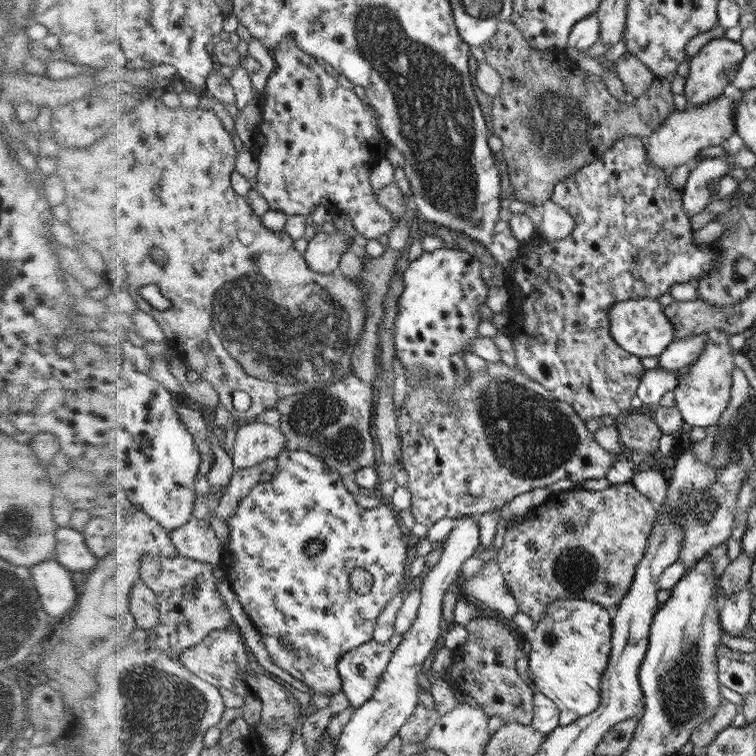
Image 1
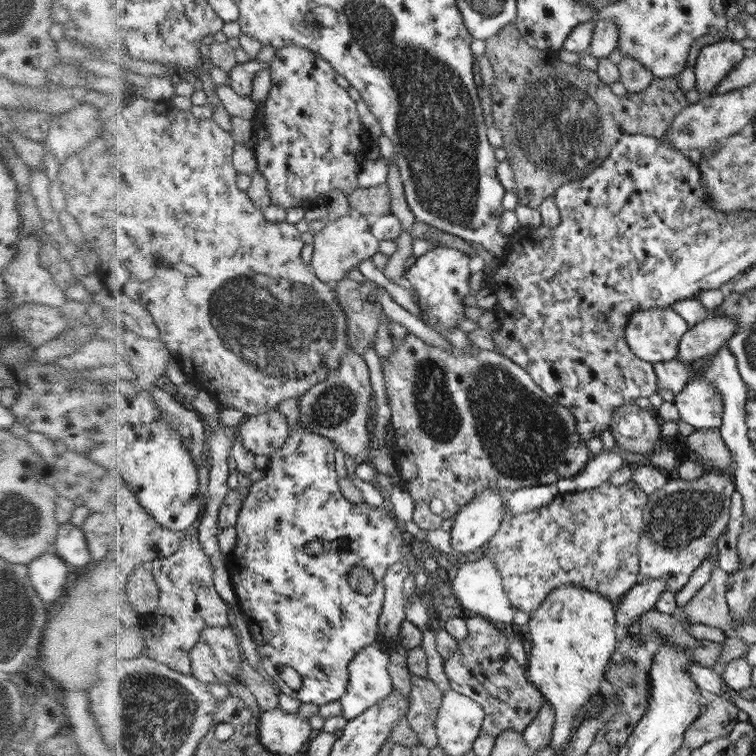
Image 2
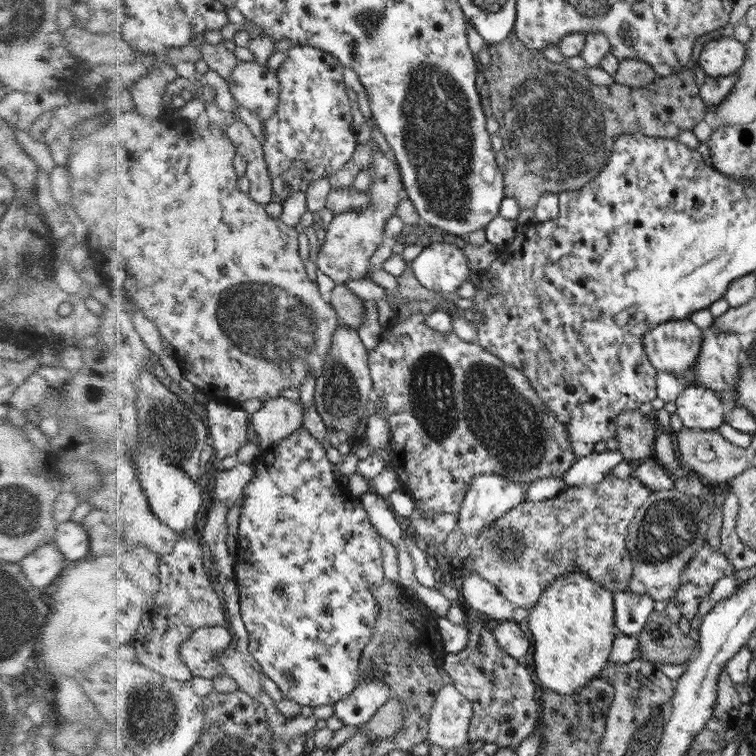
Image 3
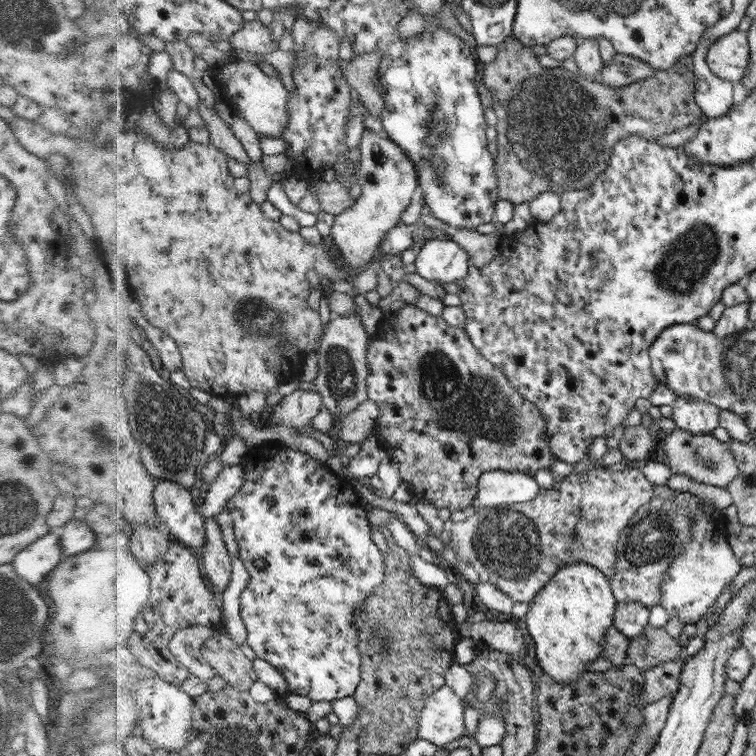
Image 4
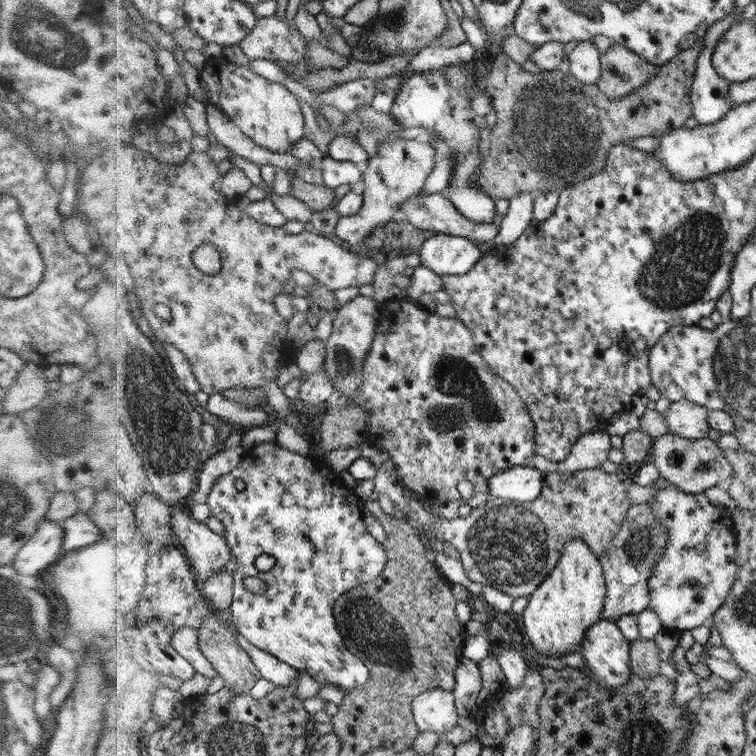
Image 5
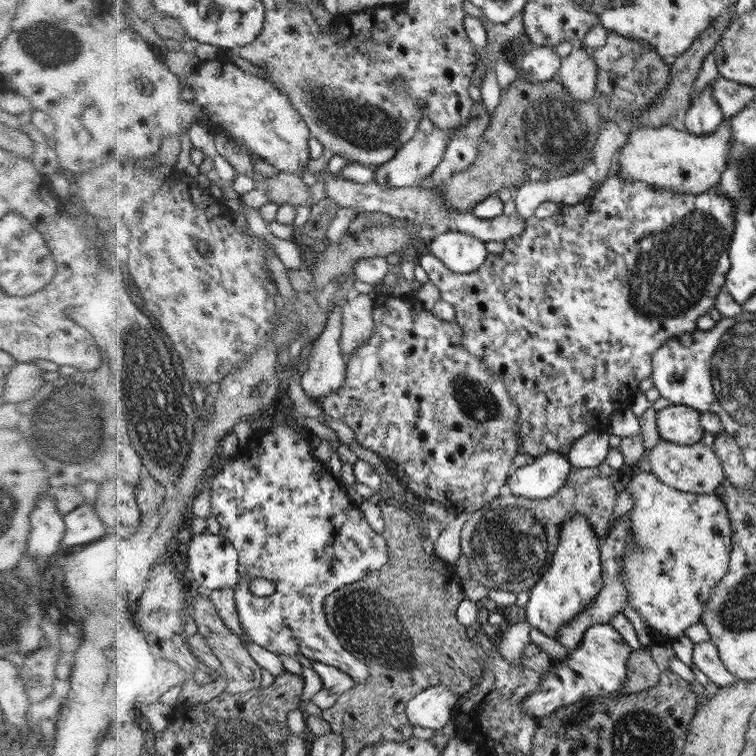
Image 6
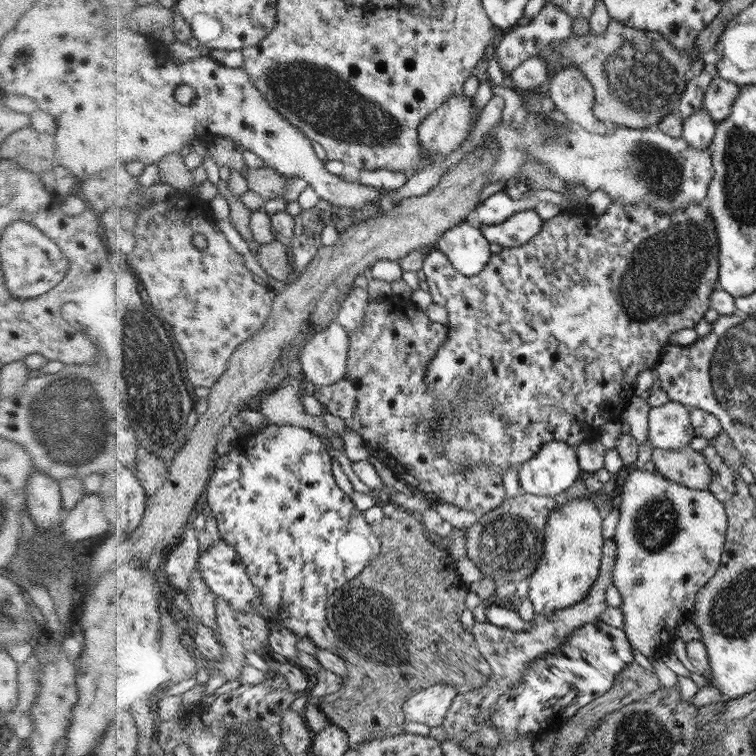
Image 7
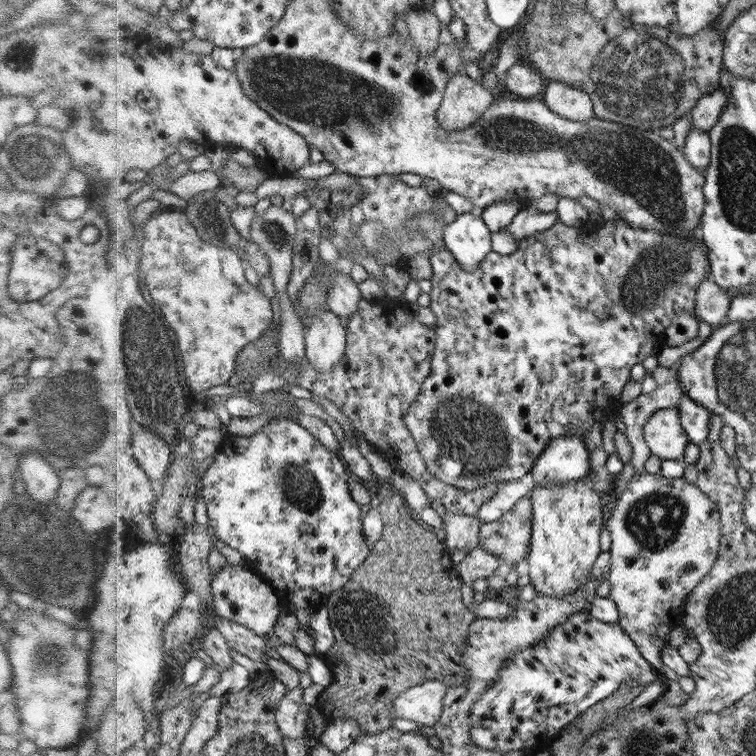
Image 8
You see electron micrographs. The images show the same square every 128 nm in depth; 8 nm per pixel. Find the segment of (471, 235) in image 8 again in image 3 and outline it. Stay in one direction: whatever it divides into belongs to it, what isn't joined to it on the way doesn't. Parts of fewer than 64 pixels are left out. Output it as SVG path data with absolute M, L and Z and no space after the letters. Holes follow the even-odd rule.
M426 242L424 249L410 263L412 272L420 281L420 284L433 291L435 296L441 299L447 297L448 294L452 294L452 292L456 292L473 274L463 249L451 243Z

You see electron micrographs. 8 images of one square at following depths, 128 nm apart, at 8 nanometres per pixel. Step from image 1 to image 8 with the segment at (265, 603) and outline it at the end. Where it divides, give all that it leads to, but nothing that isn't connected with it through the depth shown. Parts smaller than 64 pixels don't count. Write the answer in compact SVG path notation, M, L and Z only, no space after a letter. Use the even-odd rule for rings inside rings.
M292 417L274 419L272 424L264 427L258 434L250 437L240 437L231 435L223 446L222 452L213 461L207 464L207 472L201 479L203 489L203 500L208 506L209 524L215 536L239 550L256 572L262 575L276 590L286 604L287 612L295 611L297 608L309 610L312 614L321 605L325 604L330 596L342 590L364 560L371 554L371 548L366 543L364 532L362 532L362 522L360 522L360 502L356 502L356 494L350 492L348 480L354 477L342 455L332 452L316 437L310 430L300 425Z

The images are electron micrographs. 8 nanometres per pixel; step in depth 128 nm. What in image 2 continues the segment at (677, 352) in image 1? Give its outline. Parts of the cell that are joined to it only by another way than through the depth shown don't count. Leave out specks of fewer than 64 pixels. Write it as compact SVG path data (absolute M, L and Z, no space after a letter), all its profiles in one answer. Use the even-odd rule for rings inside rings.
M718 314L690 327L680 339L677 358L693 362L714 354L740 328L735 320Z

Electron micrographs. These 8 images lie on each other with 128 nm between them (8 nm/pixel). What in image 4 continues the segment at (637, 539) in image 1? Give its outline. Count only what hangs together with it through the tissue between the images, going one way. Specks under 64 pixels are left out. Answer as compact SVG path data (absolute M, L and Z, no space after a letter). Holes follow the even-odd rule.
M589 466L580 473L558 478L552 488L540 489L534 500L523 504L501 504L494 508L481 508L467 513L466 520L452 523L450 542L456 551L456 570L474 584L488 581L505 592L515 602L530 603L542 588L565 566L573 562L591 563L608 578L615 576L618 544L623 530L635 512L655 497L653 484L636 469L615 472L610 468Z

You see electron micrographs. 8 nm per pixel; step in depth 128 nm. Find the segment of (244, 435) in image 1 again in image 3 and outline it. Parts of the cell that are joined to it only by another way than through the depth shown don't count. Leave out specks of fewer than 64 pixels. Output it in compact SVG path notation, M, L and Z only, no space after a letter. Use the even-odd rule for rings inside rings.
M283 397L270 400L257 413L252 415L252 425L254 425L260 439L262 451L274 450L282 445L286 438L304 428L304 402L301 398L296 401Z

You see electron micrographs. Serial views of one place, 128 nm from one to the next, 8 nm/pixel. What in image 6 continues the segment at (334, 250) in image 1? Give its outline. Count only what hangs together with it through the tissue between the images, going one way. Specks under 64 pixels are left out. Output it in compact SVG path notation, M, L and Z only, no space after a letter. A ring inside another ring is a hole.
M434 126L432 133L416 131L415 136L404 144L395 154L395 158L384 165L378 165L375 169L375 184L390 189L416 187L424 177L428 177L434 167L442 160L446 145L450 141L450 133L454 129L438 129Z

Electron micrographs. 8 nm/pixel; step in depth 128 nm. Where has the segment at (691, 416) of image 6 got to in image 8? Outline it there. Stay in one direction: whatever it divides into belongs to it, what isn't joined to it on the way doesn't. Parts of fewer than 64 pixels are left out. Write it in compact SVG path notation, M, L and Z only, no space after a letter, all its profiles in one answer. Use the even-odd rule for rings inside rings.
M676 407L654 412L644 425L642 435L651 454L662 461L682 461L690 442Z

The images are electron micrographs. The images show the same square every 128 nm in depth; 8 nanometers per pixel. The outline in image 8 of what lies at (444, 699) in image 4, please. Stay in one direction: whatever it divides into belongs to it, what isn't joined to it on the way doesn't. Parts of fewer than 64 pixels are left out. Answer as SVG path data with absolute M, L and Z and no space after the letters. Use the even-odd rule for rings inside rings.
M427 680L410 687L392 702L397 718L412 720L419 725L433 726L443 714L443 700L447 685L439 680Z

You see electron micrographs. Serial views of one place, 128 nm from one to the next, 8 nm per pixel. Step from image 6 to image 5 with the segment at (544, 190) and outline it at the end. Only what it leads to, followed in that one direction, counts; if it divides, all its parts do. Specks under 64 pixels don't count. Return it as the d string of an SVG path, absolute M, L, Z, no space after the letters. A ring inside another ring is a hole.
M522 192L509 201L507 213L493 238L493 248L501 249L504 245L512 244L533 221L533 200L536 193Z

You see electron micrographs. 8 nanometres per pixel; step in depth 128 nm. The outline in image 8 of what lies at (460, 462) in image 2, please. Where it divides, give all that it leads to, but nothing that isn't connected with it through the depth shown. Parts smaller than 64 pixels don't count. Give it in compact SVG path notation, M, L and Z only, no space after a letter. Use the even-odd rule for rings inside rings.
M361 299L359 312L350 318L347 324L349 345L347 356L343 361L336 365L332 373L320 373L311 361L307 361L298 369L299 374L292 377L294 384L306 388L317 399L322 397L336 404L350 419L356 434L366 439L374 450L392 465L397 478L402 475L410 476L419 482L430 499L440 501L449 512L476 515L480 507L497 493L499 485L488 484L473 491L447 485L426 470L426 464L416 448L415 440L404 426L404 415L422 392L423 382L431 371L431 360L438 333L435 326L422 324L415 315L412 316L404 308L400 310L400 308L386 306L382 314L376 314L374 304L366 299Z

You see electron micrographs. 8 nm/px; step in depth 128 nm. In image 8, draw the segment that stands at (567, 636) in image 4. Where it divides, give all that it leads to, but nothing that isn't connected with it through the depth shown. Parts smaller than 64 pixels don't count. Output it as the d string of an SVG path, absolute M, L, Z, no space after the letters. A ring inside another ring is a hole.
M578 479L562 485L536 485L530 498L534 507L531 550L526 558L530 583L544 596L574 593L587 584L592 564L599 558L600 526L604 520L600 492Z

